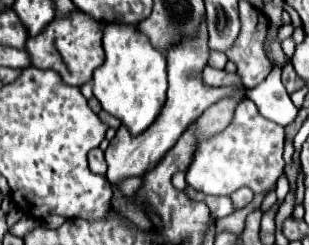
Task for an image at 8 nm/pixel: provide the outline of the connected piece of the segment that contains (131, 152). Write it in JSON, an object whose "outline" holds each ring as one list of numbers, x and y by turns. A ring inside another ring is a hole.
{"outline":[[202,24,198,38,194,38,192,42,172,46,168,50,166,58,168,58,168,92,166,92,166,104,160,112,160,118,156,118,156,122,154,122,154,126,150,126,150,130,144,130,138,136,130,136,130,132,124,126,120,126,116,130,116,136,110,140,110,146,106,148,106,156,110,156,106,178,110,180,110,184,120,184,128,176,144,176,148,170,152,170,164,158,164,154,170,148,174,148,178,138,188,130,188,126,192,122,196,122,196,118,208,106,212,106,214,102,218,102,220,98,224,98,228,94,244,90,244,86,210,88,202,82,202,68,206,66,206,60,208,60,206,24]]}

